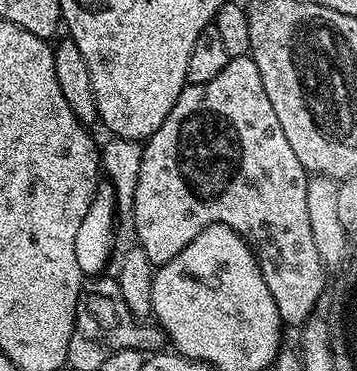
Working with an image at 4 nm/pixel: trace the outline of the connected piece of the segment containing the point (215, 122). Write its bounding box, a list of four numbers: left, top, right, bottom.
[133,55,329,327]

